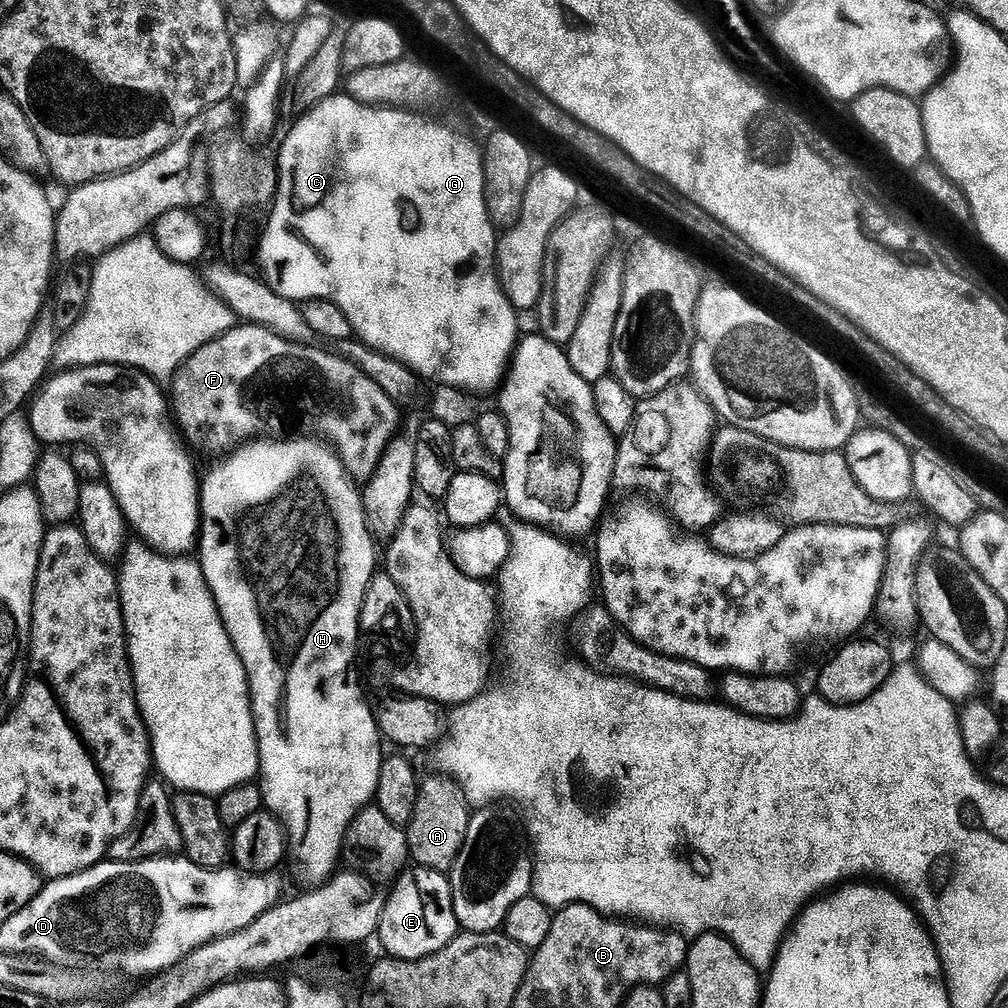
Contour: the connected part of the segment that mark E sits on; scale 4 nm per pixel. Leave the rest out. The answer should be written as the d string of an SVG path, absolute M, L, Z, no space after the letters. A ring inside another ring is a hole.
M408 867L403 869L405 872L388 892L388 901L380 919L378 941L388 951L385 953L389 957L421 960L446 947L458 934L458 925L449 877L438 869Z

